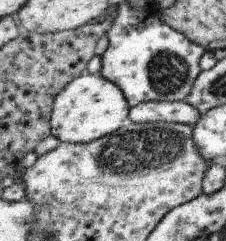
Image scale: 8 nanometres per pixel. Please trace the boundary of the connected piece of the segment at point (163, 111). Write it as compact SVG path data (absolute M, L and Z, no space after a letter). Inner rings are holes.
M141 102L133 106L129 119L138 124L173 122L195 127L203 113L194 105L182 102Z

